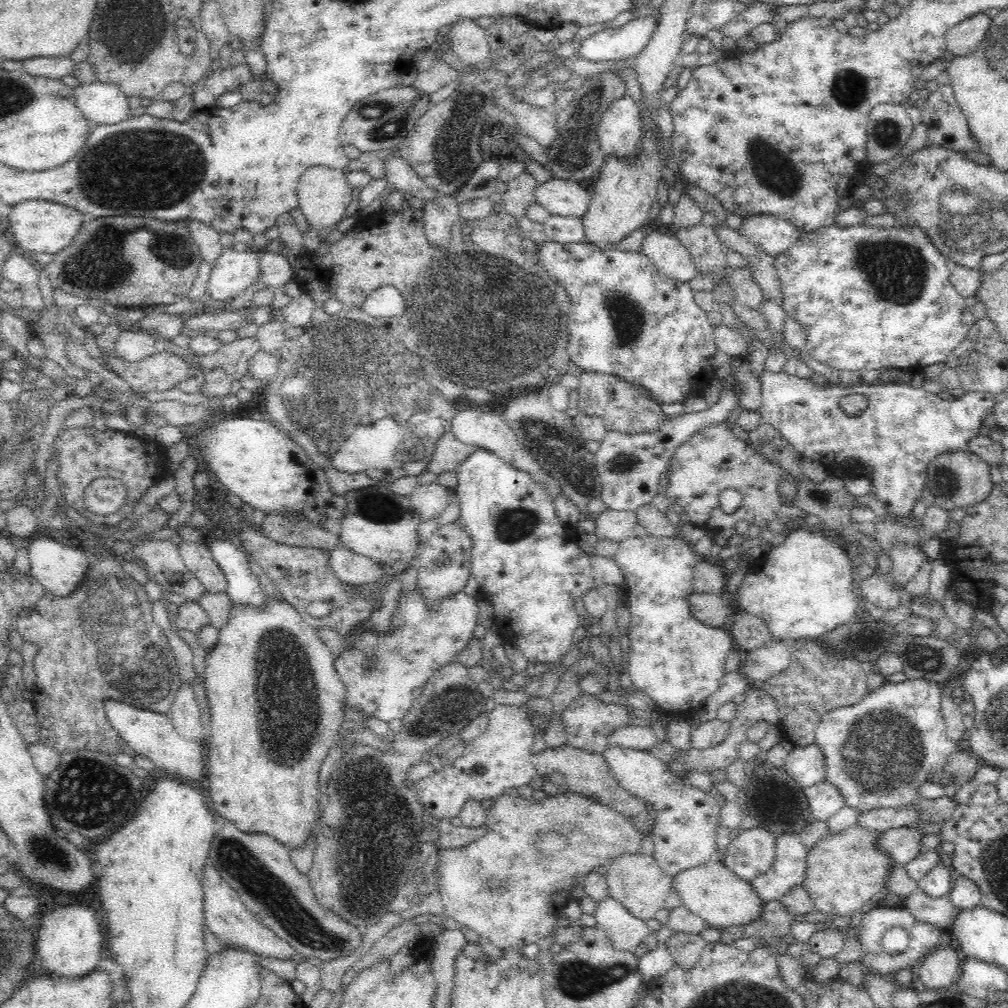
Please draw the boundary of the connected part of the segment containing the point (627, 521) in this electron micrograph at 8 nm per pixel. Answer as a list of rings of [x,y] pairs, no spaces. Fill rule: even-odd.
[[[606,509],[595,518],[595,535],[619,543],[634,536],[634,527],[637,525],[635,512]]]

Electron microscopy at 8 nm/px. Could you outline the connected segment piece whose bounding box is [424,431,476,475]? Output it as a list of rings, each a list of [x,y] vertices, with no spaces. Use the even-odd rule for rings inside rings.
[[[448,431],[437,440],[432,460],[428,462],[424,472],[432,472],[436,475],[442,472],[453,472],[474,450],[476,450],[474,445],[458,441]]]

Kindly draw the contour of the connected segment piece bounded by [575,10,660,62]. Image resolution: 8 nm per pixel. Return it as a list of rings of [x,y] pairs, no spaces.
[[[656,10],[651,16],[638,17],[623,26],[602,29],[580,42],[575,54],[590,62],[632,59],[650,40],[658,16],[660,13]]]

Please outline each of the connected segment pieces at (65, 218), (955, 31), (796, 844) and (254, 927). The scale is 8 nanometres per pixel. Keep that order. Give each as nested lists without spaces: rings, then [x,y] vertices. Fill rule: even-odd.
[[[30,199],[22,201],[18,204],[11,205],[11,211],[8,213],[8,235],[14,239],[14,244],[20,253],[33,254],[36,252],[43,252],[46,254],[54,254],[62,250],[64,246],[68,246],[70,242],[76,237],[80,226],[87,218],[80,211],[66,207],[63,204],[56,204],[45,200]]]
[[[983,13],[973,14],[951,26],[945,32],[948,52],[956,57],[972,54],[978,48],[990,28],[991,19]]]
[[[778,832],[775,835],[775,859],[772,866],[765,872],[750,881],[752,889],[764,901],[778,901],[790,888],[801,884],[806,872],[807,848],[801,844],[796,832]]]
[[[206,862],[202,868],[202,913],[206,926],[222,940],[225,946],[243,948],[257,956],[272,958],[293,958],[297,963],[305,960],[305,955],[296,952],[288,943],[276,936],[266,925],[263,925],[258,917],[251,913],[240,900],[240,895],[232,890],[232,887],[220,877],[214,865]]]

